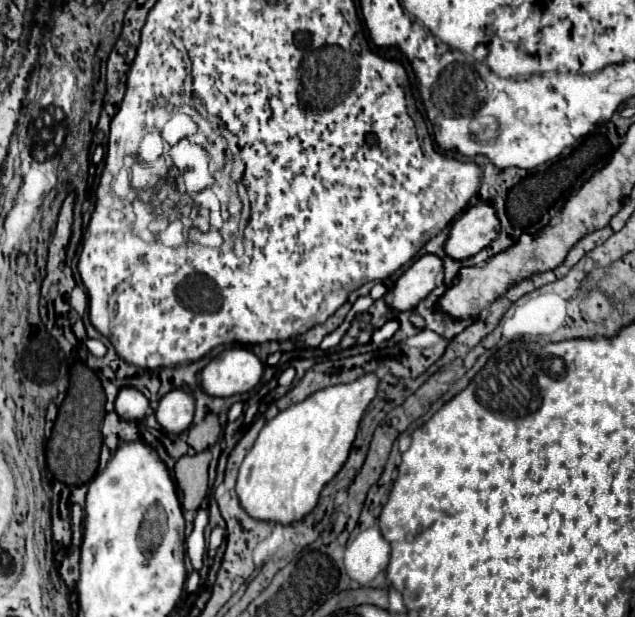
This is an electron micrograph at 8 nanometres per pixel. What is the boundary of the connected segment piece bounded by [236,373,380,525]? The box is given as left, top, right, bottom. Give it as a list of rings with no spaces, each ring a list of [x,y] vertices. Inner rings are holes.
[[[368,373],[352,383],[320,389],[268,421],[238,473],[236,493],[246,513],[254,519],[282,525],[308,515],[316,507],[322,487],[348,459],[358,423],[370,401],[376,397],[378,383],[378,375]]]

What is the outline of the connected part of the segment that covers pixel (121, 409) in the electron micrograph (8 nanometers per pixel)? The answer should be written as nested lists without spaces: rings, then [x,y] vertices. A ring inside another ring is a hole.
[[[122,389],[116,397],[116,403],[114,403],[114,409],[116,413],[130,421],[130,423],[138,423],[142,419],[148,417],[148,411],[150,411],[150,405],[148,405],[148,399],[136,391],[136,389]]]

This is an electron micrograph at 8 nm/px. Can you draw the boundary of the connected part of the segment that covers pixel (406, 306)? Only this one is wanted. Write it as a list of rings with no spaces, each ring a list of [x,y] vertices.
[[[436,255],[420,257],[412,267],[408,267],[394,287],[386,293],[388,309],[394,313],[414,309],[436,285],[436,275],[442,273],[442,259]]]

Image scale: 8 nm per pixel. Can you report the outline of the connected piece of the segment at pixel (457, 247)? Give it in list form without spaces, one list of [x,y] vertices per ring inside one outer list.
[[[480,203],[470,207],[462,217],[458,217],[444,243],[444,253],[456,261],[466,261],[484,247],[488,247],[500,231],[500,221],[490,203]]]

